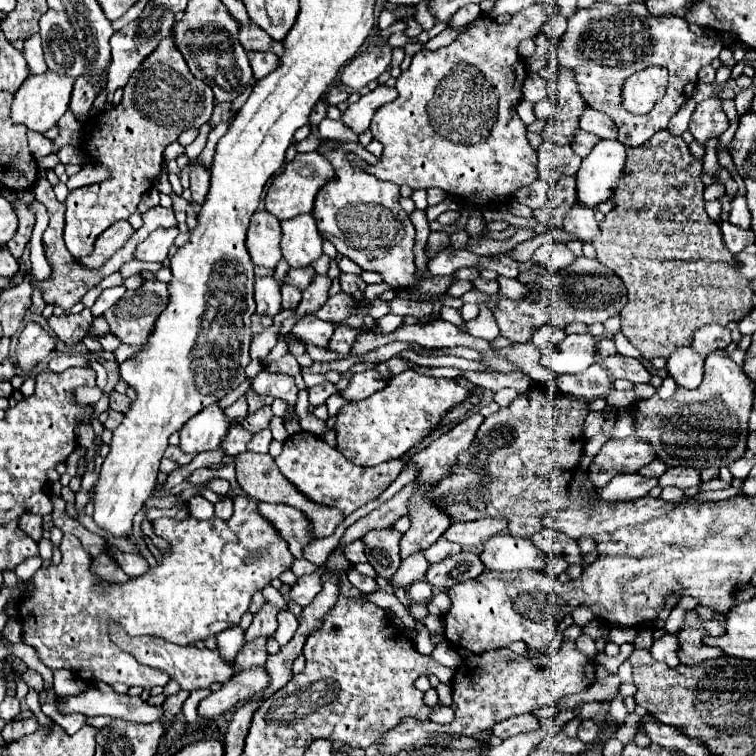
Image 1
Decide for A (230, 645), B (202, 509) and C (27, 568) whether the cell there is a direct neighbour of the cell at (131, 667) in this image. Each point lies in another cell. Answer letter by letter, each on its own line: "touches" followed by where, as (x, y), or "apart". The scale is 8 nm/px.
A: touches (226, 628)
B: touches (201, 519)
C: touches (35, 572)

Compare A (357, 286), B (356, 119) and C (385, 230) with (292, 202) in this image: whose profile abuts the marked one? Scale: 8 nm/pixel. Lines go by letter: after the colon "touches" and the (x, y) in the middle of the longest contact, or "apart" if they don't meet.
A: apart
B: apart
C: touches (329, 181)

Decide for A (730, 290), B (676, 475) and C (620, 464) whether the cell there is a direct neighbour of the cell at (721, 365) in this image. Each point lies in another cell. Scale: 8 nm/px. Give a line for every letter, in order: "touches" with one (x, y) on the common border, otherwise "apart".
A: apart
B: touches (685, 467)
C: touches (646, 443)

